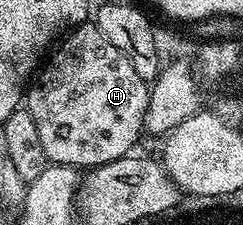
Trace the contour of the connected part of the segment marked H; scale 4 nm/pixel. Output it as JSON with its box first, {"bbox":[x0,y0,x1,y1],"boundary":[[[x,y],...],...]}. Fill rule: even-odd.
{"bbox":[25,21,148,169],"boundary":[[[91,21],[74,28],[54,51],[38,72],[39,84],[28,86],[25,92],[25,109],[37,125],[48,164],[90,169],[132,154],[139,134],[142,136],[145,131],[143,122],[147,116],[148,80],[139,76],[129,57],[109,42],[109,37],[105,37],[105,33],[101,33],[101,29],[97,29]]]}

